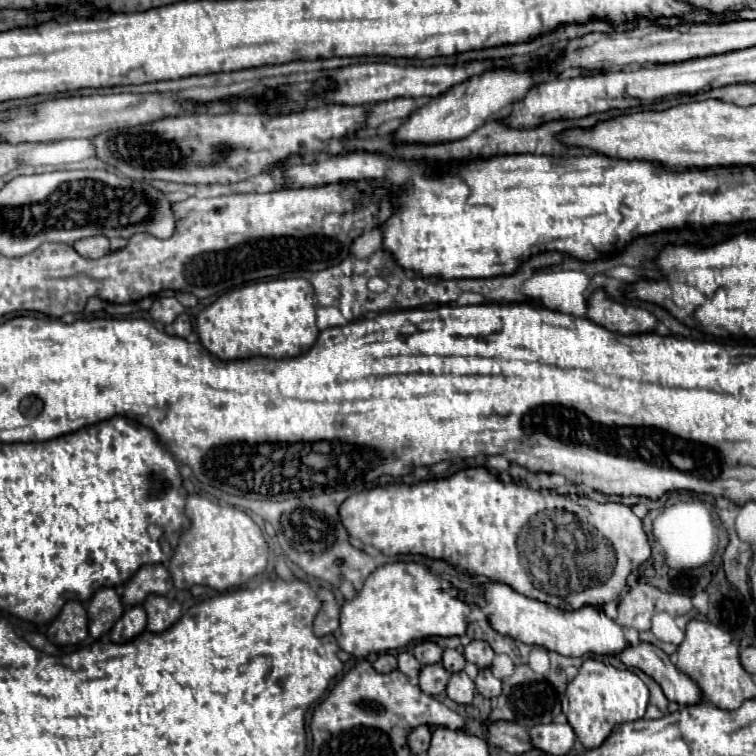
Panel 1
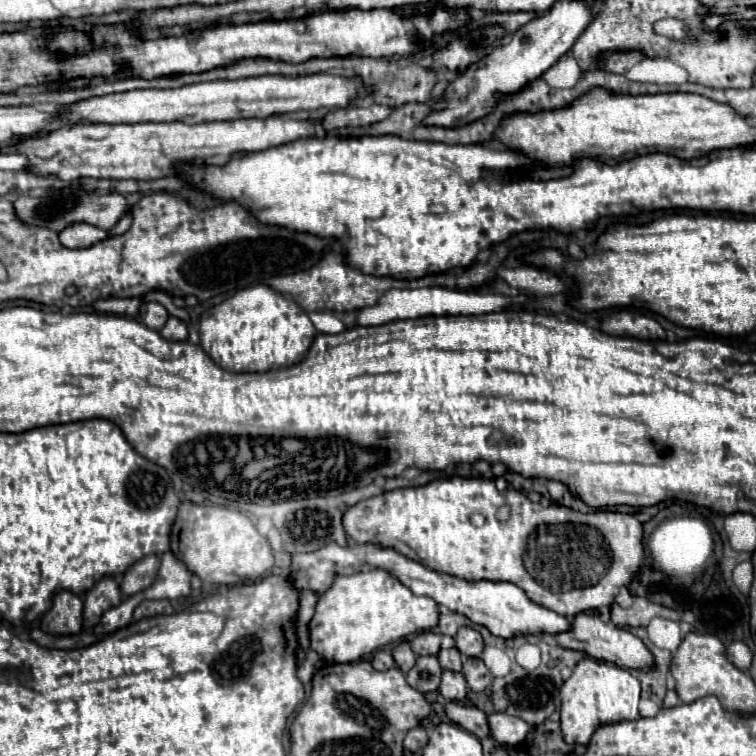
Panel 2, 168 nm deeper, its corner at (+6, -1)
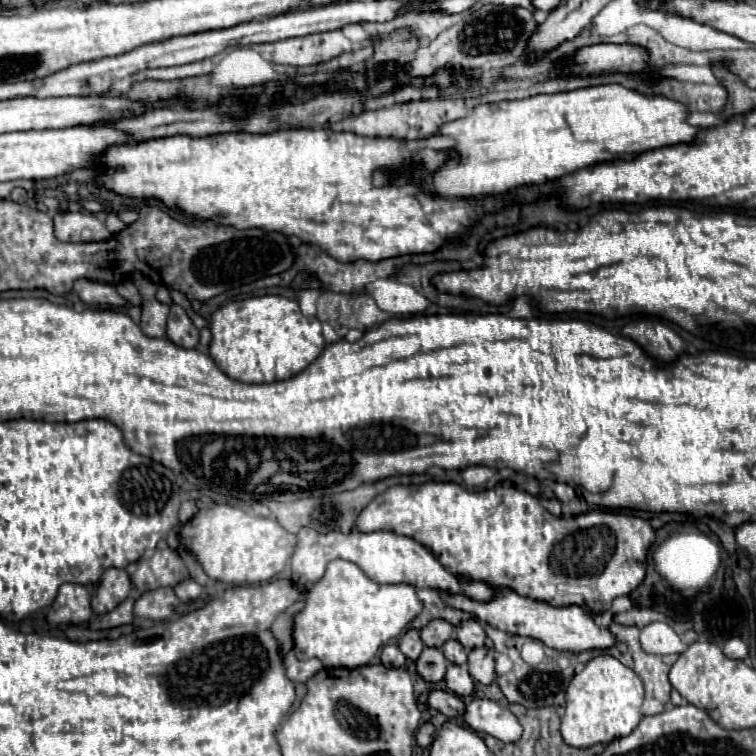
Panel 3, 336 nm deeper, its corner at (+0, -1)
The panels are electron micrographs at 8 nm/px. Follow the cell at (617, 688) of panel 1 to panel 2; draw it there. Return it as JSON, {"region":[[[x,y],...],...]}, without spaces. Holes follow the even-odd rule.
{"region":[[[584,656],[572,676],[559,688],[560,726],[564,740],[568,744],[588,744],[592,734],[600,724],[612,724],[620,720],[638,718],[638,700],[640,700],[640,682],[624,668],[610,666],[606,662],[592,660]]]}

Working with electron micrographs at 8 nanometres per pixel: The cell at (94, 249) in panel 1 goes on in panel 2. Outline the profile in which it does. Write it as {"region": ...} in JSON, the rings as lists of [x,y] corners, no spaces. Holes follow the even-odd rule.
{"region":[[[72,224],[70,228],[64,228],[58,236],[66,248],[78,248],[78,250],[90,248],[108,238],[106,232],[102,232],[100,228],[94,228],[90,224]]]}

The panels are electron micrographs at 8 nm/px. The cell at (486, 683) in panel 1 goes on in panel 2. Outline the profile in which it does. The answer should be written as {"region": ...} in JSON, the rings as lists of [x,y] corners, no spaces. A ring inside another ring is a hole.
{"region":[[[470,658],[464,664],[464,676],[466,676],[470,690],[474,692],[482,692],[492,684],[492,676],[480,658]]]}

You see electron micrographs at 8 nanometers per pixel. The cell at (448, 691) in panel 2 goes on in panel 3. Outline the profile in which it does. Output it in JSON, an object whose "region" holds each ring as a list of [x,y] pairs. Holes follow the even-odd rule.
{"region":[[[448,664],[444,680],[446,680],[448,690],[452,690],[454,694],[458,694],[460,698],[470,696],[472,690],[474,690],[474,680],[468,674],[468,666],[466,664],[460,664],[460,666],[458,664]]]}

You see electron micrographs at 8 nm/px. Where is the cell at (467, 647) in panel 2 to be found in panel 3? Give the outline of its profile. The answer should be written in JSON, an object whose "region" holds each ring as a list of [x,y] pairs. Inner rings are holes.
{"region":[[[470,618],[470,620],[460,622],[460,624],[454,628],[454,638],[456,638],[460,644],[464,644],[466,650],[472,650],[472,648],[484,646],[486,632],[484,632],[482,624],[480,624],[476,618]]]}

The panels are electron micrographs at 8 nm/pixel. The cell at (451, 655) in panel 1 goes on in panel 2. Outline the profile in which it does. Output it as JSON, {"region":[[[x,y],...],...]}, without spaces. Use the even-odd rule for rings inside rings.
{"region":[[[448,648],[448,650],[440,650],[438,654],[436,654],[436,658],[438,658],[438,662],[440,662],[440,666],[444,668],[444,670],[454,670],[454,672],[458,672],[458,670],[462,670],[462,662],[460,662],[460,652],[458,652],[458,648]]]}

